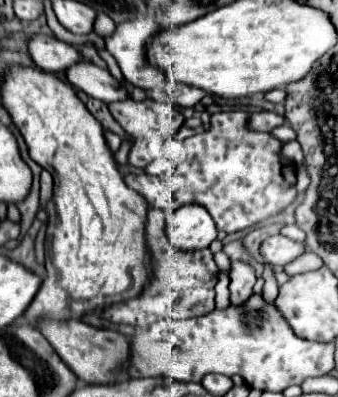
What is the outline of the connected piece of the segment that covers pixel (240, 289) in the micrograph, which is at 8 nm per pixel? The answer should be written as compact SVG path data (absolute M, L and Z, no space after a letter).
M231 262L231 272L229 272L231 284L231 302L233 304L241 304L249 298L249 294L253 292L253 284L255 284L255 270L251 264L247 262Z

